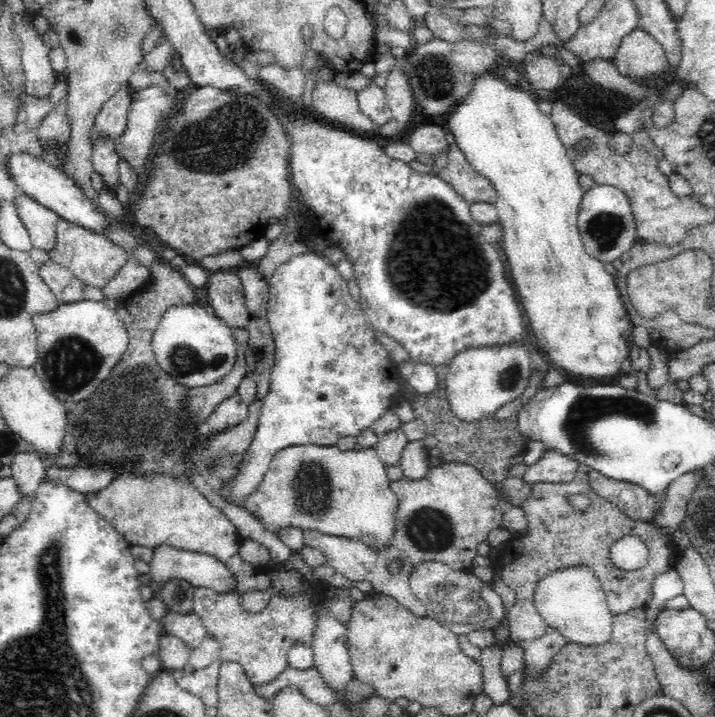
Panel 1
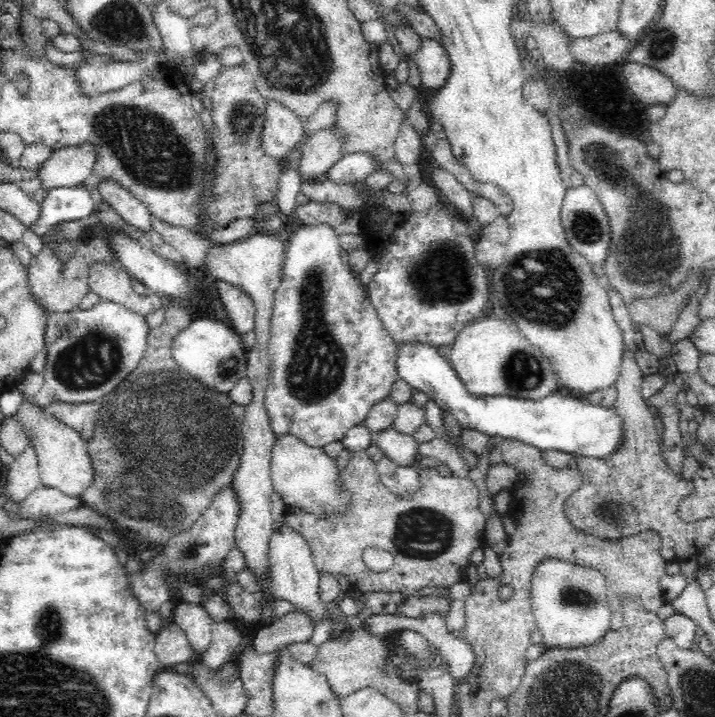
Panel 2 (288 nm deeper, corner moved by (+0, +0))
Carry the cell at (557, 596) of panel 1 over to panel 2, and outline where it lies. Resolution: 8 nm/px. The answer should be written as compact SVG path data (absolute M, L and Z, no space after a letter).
M558 558L542 560L532 576L532 608L542 630L542 642L546 648L576 650L582 646L598 644L612 626L612 610L608 602L608 580L602 572Z

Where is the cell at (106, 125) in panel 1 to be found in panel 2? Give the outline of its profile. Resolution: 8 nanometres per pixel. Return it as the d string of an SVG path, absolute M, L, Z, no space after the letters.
M92 144L68 146L52 152L46 162L36 170L42 190L56 190L56 188L74 188L84 182L90 182L94 162L98 154Z

